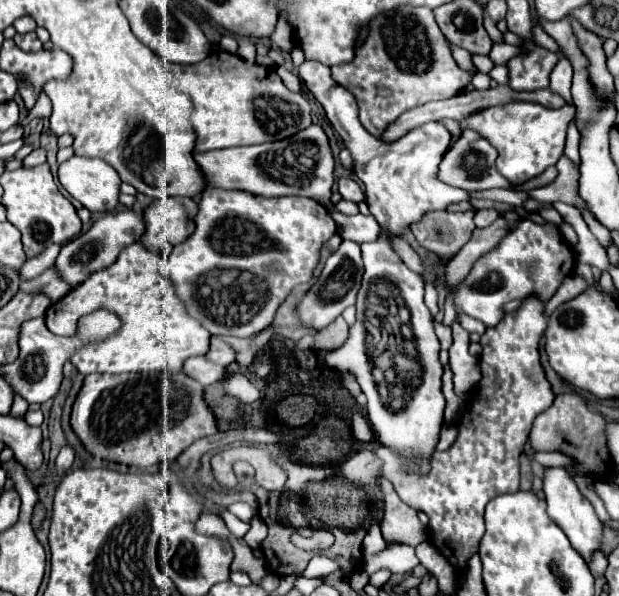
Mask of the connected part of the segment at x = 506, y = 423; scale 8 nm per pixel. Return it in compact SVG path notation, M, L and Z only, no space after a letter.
M530 297L524 305L508 313L496 327L486 329L480 337L482 379L476 397L468 401L470 413L458 419L458 437L446 453L430 455L430 471L418 475L412 467L416 459L402 459L384 446L376 455L383 461L381 473L398 473L392 485L398 497L416 511L424 511L430 519L430 543L442 557L462 571L468 559L478 551L484 535L484 507L502 493L520 489L520 455L528 441L534 417L554 403L554 391L540 365L538 345L546 331L544 303Z

